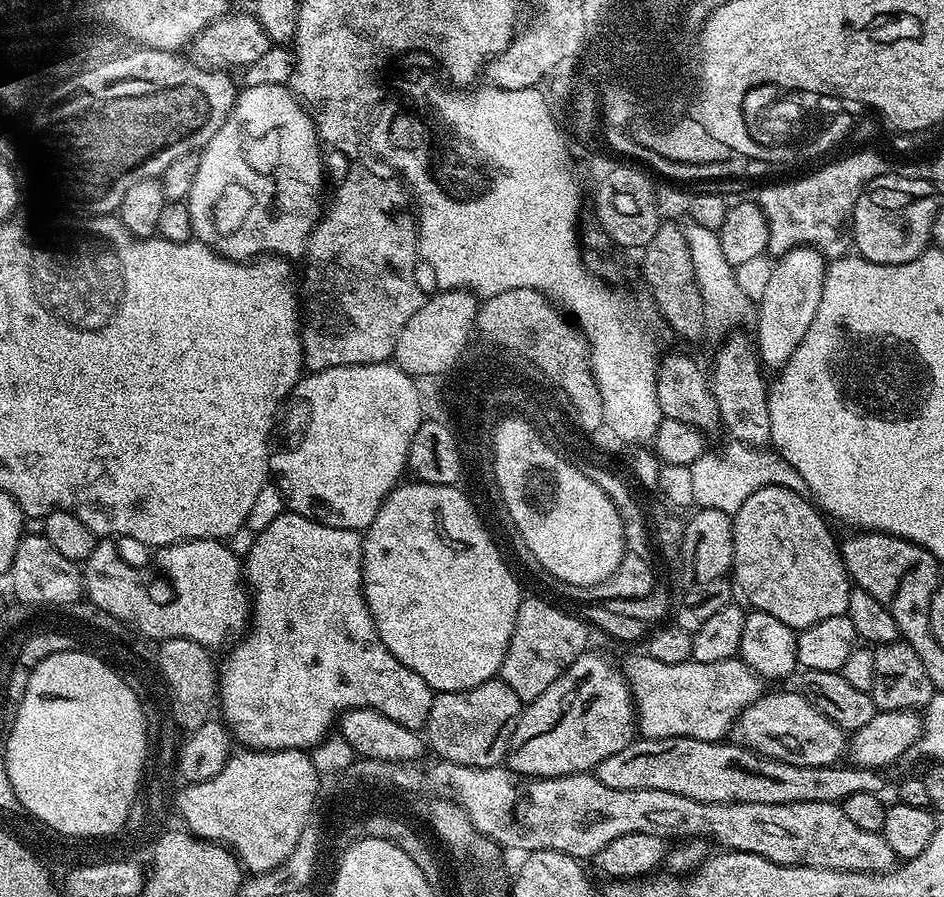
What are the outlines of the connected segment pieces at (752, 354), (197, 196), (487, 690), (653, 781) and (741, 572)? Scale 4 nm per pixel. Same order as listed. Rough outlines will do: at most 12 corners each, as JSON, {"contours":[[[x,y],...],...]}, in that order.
{"contours":[[[732,336],[710,367],[723,431],[769,447],[769,385],[753,341]],[[244,88],[199,153],[195,239],[303,257],[322,215],[316,125]],[[493,678],[433,695],[426,744],[497,767],[522,701]],[[637,738],[598,762],[614,790],[694,802],[840,804],[879,768],[790,766],[743,744]],[[807,495],[732,516],[731,575],[794,630],[847,616],[854,585]]]}

